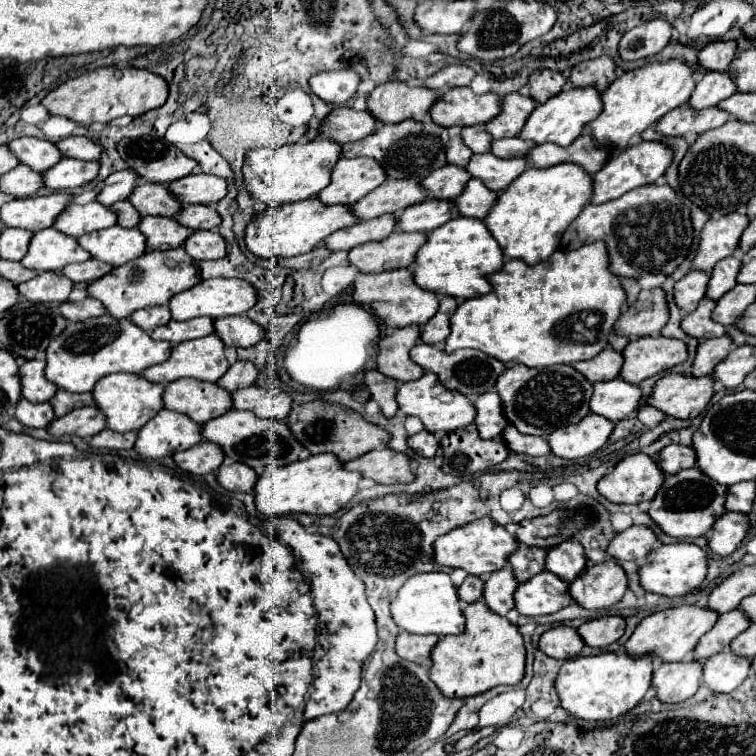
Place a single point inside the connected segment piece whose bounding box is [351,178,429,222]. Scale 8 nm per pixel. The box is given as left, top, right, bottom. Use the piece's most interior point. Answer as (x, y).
(393, 196)

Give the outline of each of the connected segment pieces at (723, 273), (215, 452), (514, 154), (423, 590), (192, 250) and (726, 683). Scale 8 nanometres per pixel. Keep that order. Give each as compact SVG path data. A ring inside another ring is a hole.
M731 256L723 258L723 262L715 264L715 270L711 270L711 280L707 284L707 298L719 300L725 292L729 292L737 284L737 272L741 268L741 260Z
M199 442L195 446L191 446L189 450L183 452L175 452L173 460L175 464L191 474L209 474L215 472L221 464L223 464L223 450L219 450L219 446L211 444L211 442Z
M501 138L491 142L491 154L499 158L523 158L535 144L521 138Z
M423 572L411 576L397 592L391 602L391 614L395 624L411 634L463 634L465 616L461 608L461 600L457 596L457 586L451 582L445 572Z
M213 230L193 232L187 238L187 242L183 244L183 248L197 262L201 262L201 260L217 260L217 258L223 258L227 254L225 240L221 238L219 232L213 232Z
M719 652L705 660L703 664L703 682L713 692L731 692L735 690L749 674L751 660L739 658L731 652Z

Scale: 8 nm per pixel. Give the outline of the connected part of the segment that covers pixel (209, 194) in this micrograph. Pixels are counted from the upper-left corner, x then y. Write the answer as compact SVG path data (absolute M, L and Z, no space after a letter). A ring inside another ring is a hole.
M189 174L167 184L167 190L181 204L215 204L227 194L223 178L211 174Z

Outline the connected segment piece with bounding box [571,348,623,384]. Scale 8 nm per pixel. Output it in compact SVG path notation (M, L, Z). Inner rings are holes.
M605 348L595 358L585 362L573 362L571 366L575 366L575 370L579 370L591 384L595 384L599 380L613 380L623 366L623 356L613 348Z

